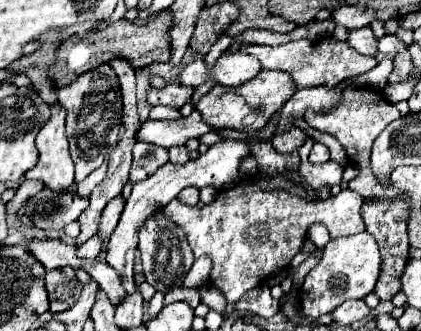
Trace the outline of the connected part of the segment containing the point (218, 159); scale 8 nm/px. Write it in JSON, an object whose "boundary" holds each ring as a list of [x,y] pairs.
{"boundary":[[[261,130],[243,132],[241,136],[239,134],[237,136],[223,136],[217,144],[209,146],[209,150],[205,154],[201,154],[197,160],[189,160],[185,164],[167,162],[151,178],[133,184],[133,192],[131,192],[131,196],[125,202],[125,210],[123,210],[123,214],[119,218],[119,224],[117,224],[115,232],[111,234],[109,248],[107,248],[107,264],[111,264],[117,270],[127,294],[132,294],[136,289],[133,269],[135,253],[137,252],[137,232],[143,226],[143,222],[147,220],[147,216],[155,208],[167,206],[187,186],[197,186],[197,188],[215,186],[217,190],[225,190],[225,188],[237,186],[237,182],[239,182],[239,162],[241,162],[241,158],[251,154],[251,146],[257,144],[257,142],[263,142]]]}

